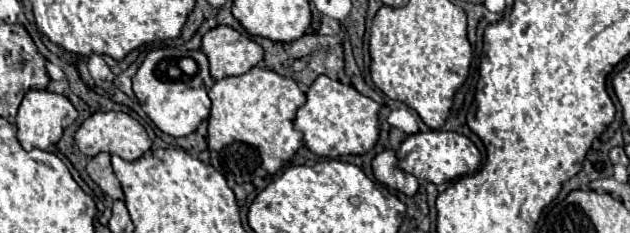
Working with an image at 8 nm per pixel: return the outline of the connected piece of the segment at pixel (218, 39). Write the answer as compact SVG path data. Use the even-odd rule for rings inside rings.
M227 25L205 33L201 51L209 59L213 79L243 75L263 59L263 49Z

